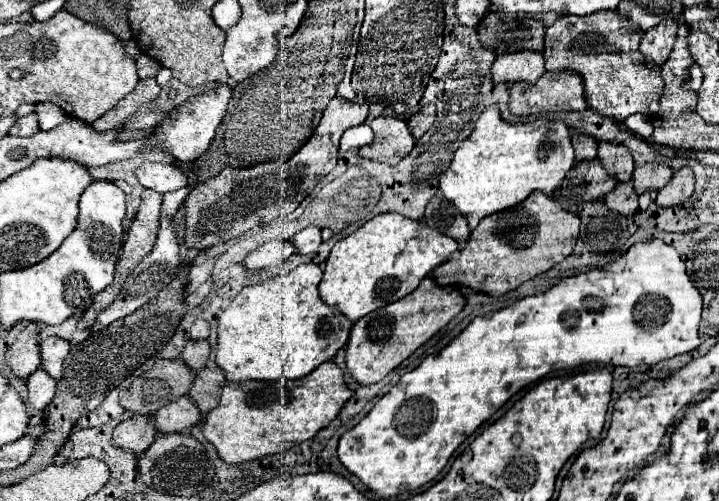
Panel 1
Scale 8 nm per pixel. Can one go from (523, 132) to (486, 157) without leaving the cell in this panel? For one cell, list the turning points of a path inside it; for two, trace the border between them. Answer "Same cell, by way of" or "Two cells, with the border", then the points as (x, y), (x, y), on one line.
Same cell, by way of (503, 140)

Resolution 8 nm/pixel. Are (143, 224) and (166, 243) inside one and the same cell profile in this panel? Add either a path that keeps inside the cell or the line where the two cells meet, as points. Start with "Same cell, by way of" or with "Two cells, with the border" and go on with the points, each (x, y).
Two cells, with the border (113, 303), (120, 294), (128, 275), (154, 248), (160, 228), (159, 220), (163, 194)

